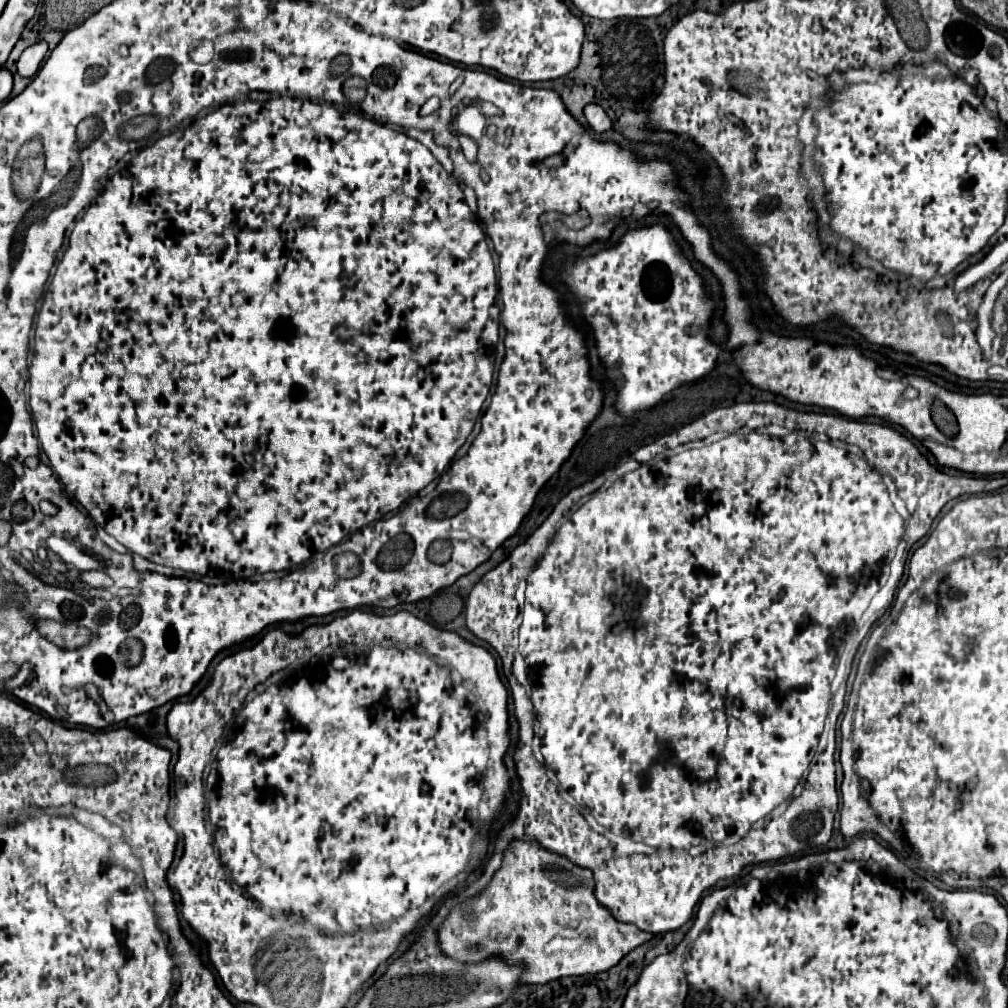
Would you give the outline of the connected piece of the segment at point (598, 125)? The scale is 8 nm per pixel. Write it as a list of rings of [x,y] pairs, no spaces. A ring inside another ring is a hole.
[[[586,104],[584,116],[586,116],[588,124],[590,124],[596,132],[606,132],[606,130],[612,128],[612,120],[610,120],[608,114],[604,112],[604,108],[598,106],[598,104]]]

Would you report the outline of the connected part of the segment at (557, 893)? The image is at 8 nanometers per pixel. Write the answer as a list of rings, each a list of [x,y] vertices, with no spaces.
[[[512,842],[512,846],[504,854],[502,868],[490,880],[490,886],[478,896],[470,898],[456,908],[452,908],[450,916],[440,926],[440,946],[452,958],[464,962],[480,962],[482,958],[502,954],[510,964],[524,962],[528,970],[522,974],[522,982],[526,984],[546,984],[560,976],[582,976],[596,974],[616,966],[630,950],[654,938],[654,934],[638,930],[630,924],[620,924],[602,906],[598,906],[594,898],[594,880],[588,870],[566,862],[566,858],[558,858],[548,850],[538,850],[538,846],[530,846],[526,842]]]

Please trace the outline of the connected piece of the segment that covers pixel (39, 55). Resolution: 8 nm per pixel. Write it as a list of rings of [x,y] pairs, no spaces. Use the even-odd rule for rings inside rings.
[[[38,42],[34,46],[28,46],[22,52],[20,60],[18,60],[18,74],[24,76],[24,78],[32,78],[38,72],[46,52],[48,52],[48,44],[46,42]]]

